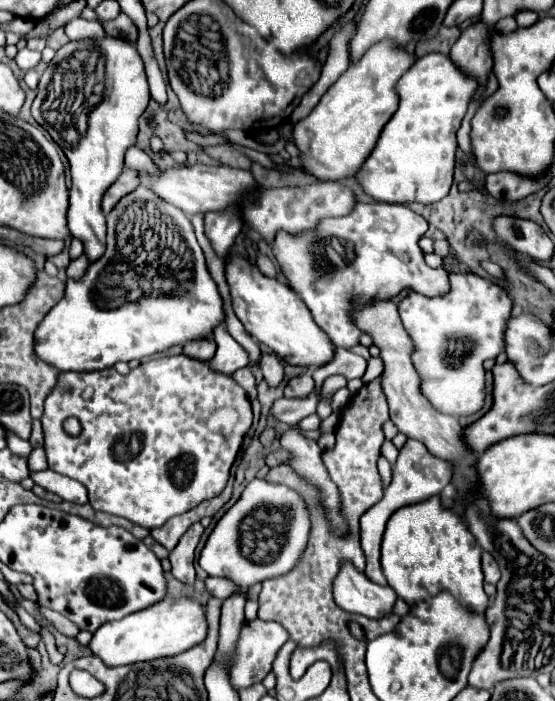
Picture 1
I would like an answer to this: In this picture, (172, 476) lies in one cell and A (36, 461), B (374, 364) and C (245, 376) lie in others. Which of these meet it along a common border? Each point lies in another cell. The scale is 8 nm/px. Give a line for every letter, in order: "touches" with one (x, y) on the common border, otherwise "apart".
A: touches (45, 457)
B: apart
C: touches (238, 384)

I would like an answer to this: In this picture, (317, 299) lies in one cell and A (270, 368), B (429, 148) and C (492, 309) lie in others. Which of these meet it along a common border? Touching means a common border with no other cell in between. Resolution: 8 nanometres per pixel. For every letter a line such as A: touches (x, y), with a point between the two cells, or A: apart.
A: apart
B: touches (372, 197)
C: touches (438, 295)

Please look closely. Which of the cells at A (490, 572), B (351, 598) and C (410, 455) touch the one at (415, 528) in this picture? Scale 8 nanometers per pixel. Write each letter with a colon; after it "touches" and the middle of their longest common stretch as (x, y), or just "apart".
A: touches (481, 567)
B: touches (393, 590)
C: touches (384, 531)

